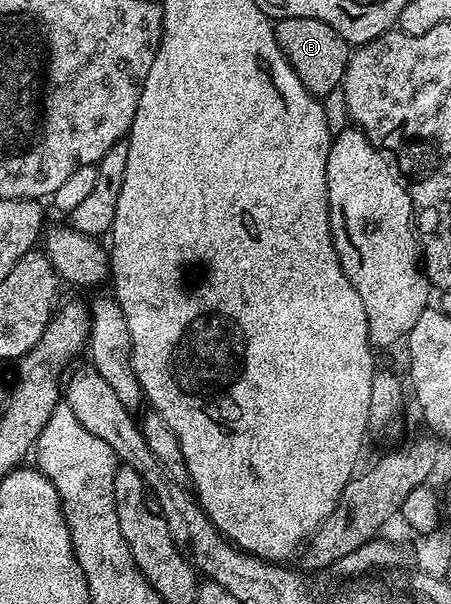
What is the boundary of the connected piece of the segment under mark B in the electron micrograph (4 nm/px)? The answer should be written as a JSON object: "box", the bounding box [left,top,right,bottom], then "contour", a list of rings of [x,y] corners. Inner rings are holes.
{"box":[275,17,349,97],"contour":[[[309,17],[280,19],[275,23],[275,36],[281,45],[283,55],[297,73],[297,77],[301,77],[310,95],[324,97],[341,87],[349,58],[349,44],[332,27],[325,25],[325,21]]]}

